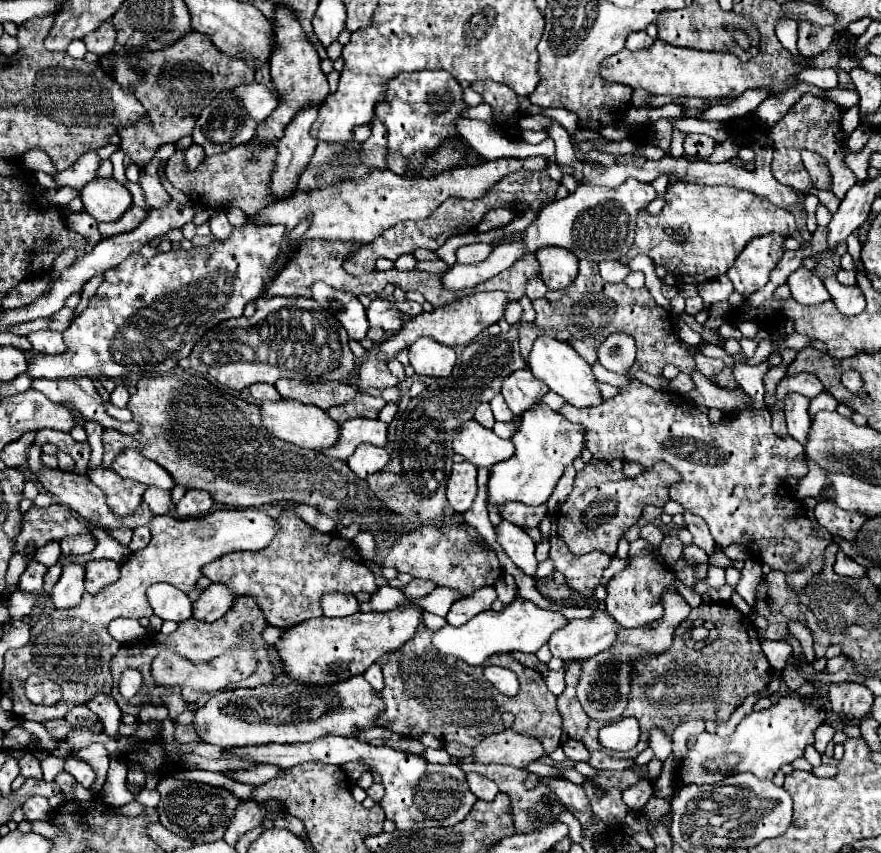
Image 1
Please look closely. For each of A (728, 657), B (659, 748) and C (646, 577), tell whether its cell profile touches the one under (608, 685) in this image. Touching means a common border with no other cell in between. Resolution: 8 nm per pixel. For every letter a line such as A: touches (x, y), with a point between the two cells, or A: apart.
A: touches (650, 656)
B: apart
C: touches (650, 621)

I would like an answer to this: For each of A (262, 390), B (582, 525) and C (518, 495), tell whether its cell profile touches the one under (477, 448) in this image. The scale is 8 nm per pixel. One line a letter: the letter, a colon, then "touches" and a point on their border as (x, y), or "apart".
A: apart
B: apart
C: touches (506, 459)

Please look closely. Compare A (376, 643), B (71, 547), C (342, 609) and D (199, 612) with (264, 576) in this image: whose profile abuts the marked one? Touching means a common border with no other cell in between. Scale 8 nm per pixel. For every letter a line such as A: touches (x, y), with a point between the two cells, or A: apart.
A: touches (302, 621)
B: apart
C: touches (331, 592)
D: touches (226, 588)

